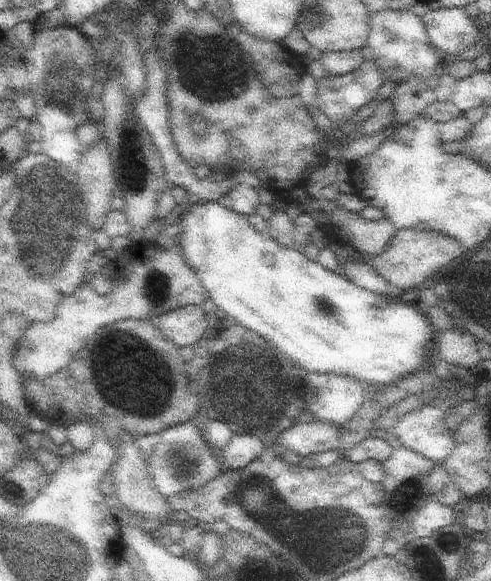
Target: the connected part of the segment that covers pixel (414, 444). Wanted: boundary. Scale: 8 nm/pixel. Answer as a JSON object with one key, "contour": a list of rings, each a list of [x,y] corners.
{"contour":[[[431,404],[403,414],[393,429],[398,445],[442,464],[456,446],[446,417],[446,411]]]}

